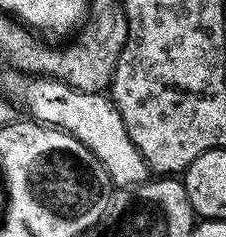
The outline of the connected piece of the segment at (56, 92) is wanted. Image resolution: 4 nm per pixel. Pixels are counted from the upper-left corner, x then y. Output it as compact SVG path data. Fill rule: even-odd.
M35 77L20 89L23 107L31 111L30 118L34 122L48 127L56 127L69 132L81 145L85 145L97 157L97 161L105 169L116 188L135 187L138 183L145 183L149 178L149 168L145 157L133 145L129 131L125 129L125 121L121 121L121 113L117 113L117 105L111 100L110 94L102 91L82 91L70 87L59 79Z

